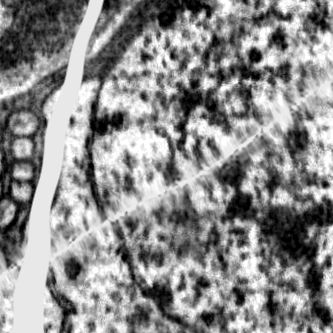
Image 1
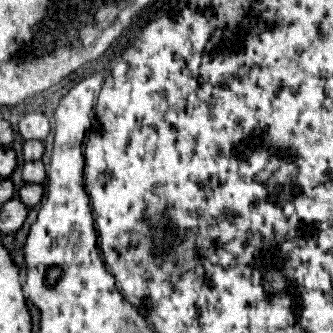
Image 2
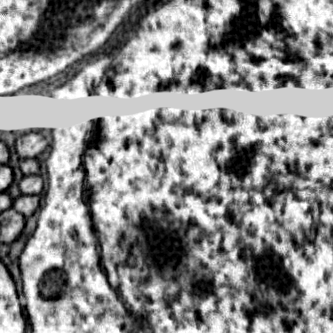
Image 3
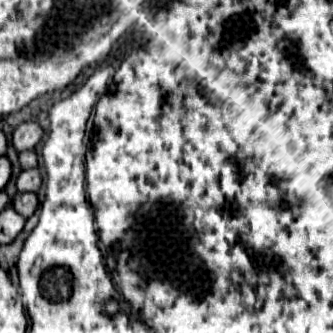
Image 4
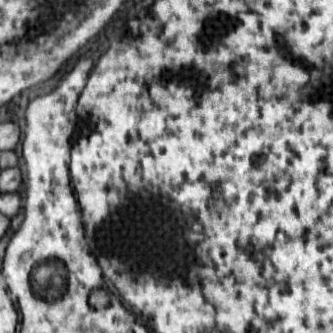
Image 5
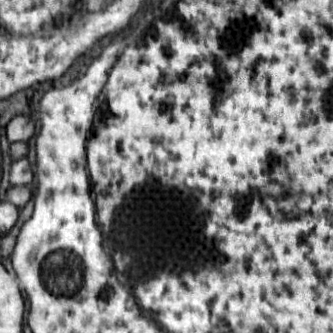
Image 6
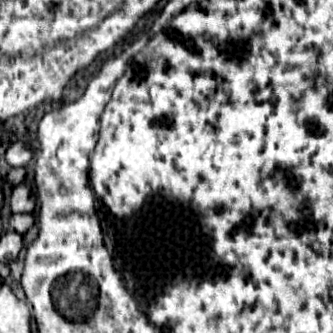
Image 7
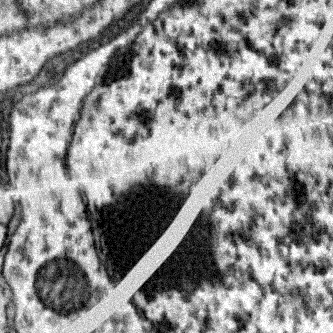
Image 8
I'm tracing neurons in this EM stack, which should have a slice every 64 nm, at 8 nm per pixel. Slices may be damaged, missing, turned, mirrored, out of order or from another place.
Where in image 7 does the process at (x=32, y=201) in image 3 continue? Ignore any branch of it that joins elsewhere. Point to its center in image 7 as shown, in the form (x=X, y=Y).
(x=21, y=223)

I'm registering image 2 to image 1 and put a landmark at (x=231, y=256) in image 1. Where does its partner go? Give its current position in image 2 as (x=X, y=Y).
(x=211, y=266)

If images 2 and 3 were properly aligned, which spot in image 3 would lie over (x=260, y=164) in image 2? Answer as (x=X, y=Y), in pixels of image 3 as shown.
(x=260, y=173)

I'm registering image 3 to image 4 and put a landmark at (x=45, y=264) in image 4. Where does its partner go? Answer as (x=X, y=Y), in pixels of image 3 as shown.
(x=42, y=267)

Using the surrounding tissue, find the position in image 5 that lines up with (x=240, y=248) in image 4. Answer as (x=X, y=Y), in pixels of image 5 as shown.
(x=228, y=235)

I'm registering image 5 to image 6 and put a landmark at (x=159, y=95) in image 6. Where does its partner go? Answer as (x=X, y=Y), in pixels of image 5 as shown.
(x=138, y=100)

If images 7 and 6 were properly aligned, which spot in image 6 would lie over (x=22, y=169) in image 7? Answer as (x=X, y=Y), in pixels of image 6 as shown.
(x=17, y=146)

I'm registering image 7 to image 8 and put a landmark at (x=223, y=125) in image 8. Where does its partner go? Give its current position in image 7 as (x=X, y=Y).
(x=243, y=128)

